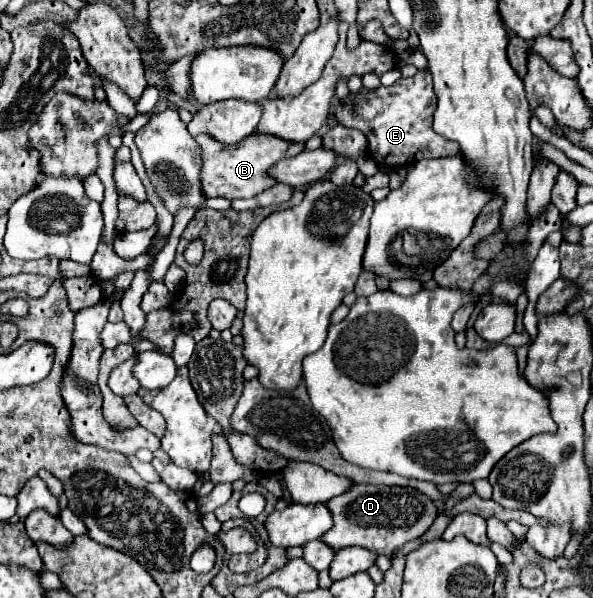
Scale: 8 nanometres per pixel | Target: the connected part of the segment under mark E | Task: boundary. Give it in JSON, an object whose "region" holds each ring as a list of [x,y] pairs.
{"region":[[[419,70],[411,78],[401,78],[391,86],[379,86],[377,90],[361,90],[339,104],[335,118],[347,128],[359,128],[369,138],[369,154],[375,162],[385,166],[405,166],[423,158],[443,158],[459,152],[457,142],[433,130],[433,110],[437,98],[431,86],[429,70]]]}

